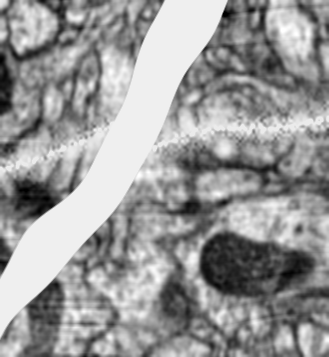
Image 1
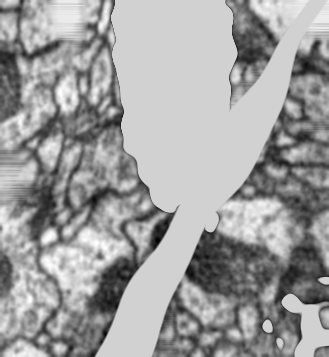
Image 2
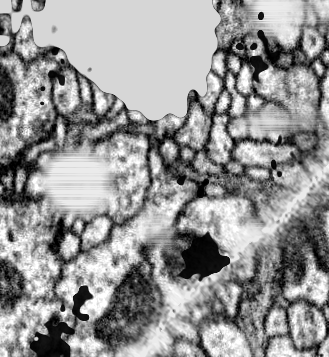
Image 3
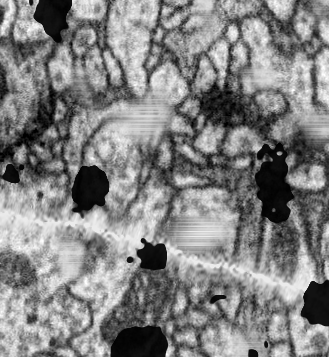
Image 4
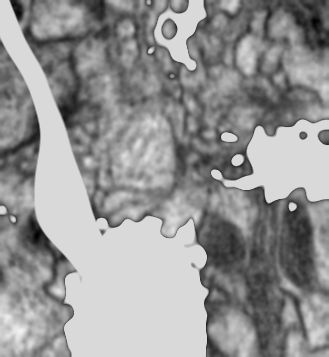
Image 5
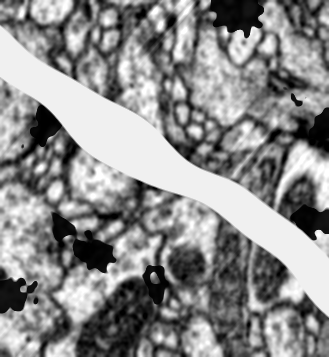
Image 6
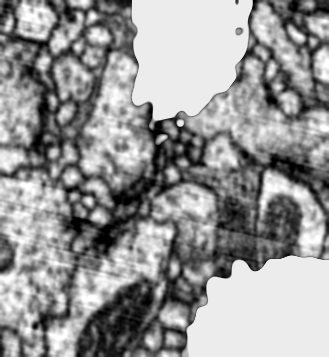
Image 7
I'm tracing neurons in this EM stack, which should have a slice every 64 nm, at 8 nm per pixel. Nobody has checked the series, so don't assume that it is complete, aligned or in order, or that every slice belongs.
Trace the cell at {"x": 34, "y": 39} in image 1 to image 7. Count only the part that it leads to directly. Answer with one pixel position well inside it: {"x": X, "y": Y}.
{"x": 35, "y": 20}

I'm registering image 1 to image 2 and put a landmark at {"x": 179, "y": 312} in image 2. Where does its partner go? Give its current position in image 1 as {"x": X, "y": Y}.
{"x": 195, "y": 315}

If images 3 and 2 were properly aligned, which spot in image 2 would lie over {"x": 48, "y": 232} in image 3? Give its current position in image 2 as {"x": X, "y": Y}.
{"x": 36, "y": 213}

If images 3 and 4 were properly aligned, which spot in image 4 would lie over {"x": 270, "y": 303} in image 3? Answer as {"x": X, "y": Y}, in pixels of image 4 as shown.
{"x": 273, "y": 313}

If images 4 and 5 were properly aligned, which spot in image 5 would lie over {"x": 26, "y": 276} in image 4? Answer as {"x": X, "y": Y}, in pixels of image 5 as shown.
{"x": 0, "y": 278}

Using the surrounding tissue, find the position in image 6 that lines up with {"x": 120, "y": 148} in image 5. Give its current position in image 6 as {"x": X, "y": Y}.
{"x": 81, "y": 175}

